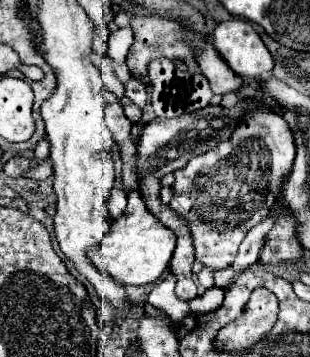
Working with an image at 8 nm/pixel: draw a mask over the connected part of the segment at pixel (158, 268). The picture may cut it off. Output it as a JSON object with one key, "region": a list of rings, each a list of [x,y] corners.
{"region":[[[129,191],[127,195],[127,213],[119,221],[113,221],[111,233],[99,247],[89,251],[89,257],[99,269],[111,273],[111,277],[115,277],[115,281],[123,285],[155,283],[169,267],[175,249],[175,233],[149,213],[145,201],[137,191]]]}

